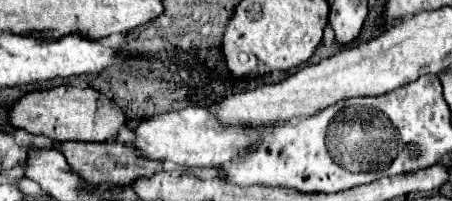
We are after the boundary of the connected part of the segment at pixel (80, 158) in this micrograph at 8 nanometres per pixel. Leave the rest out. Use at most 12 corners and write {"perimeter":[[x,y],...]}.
{"perimeter":[[66,141],[86,183],[130,185],[162,171],[132,145]]}

